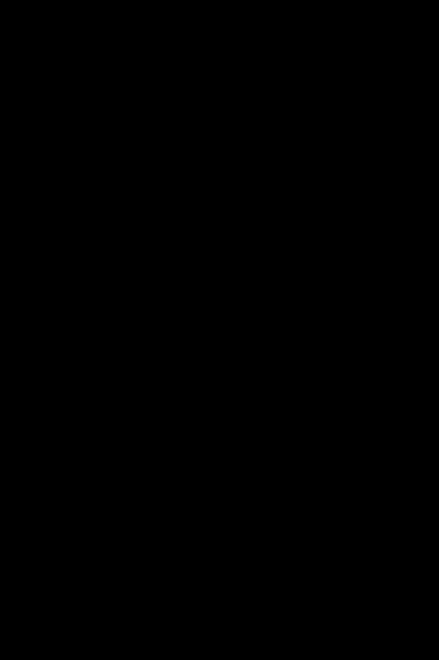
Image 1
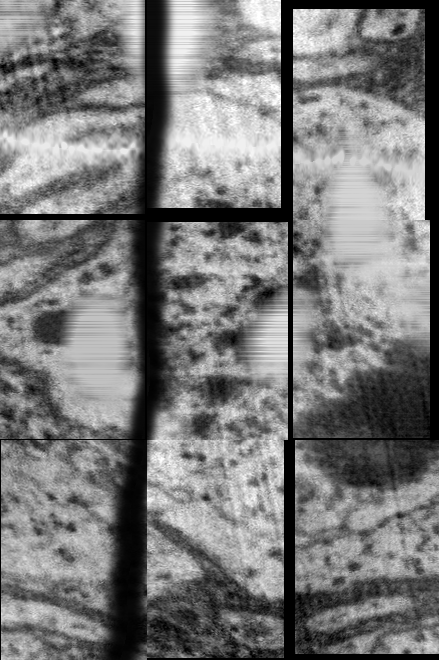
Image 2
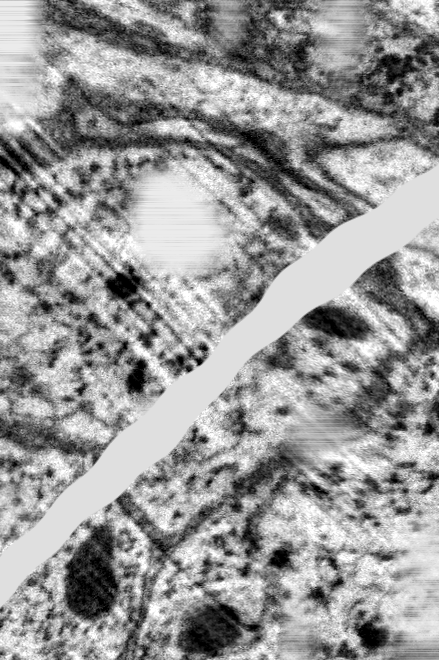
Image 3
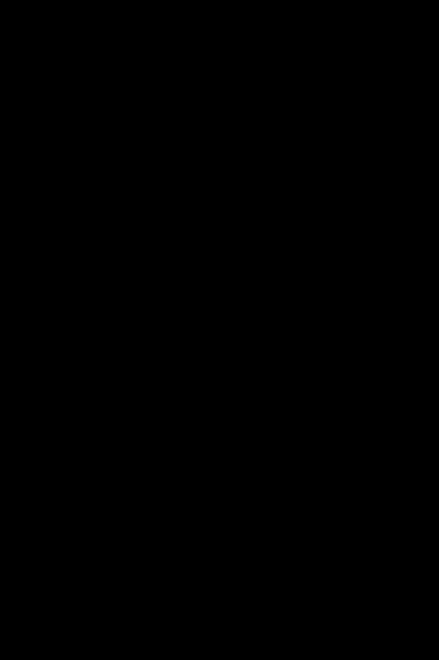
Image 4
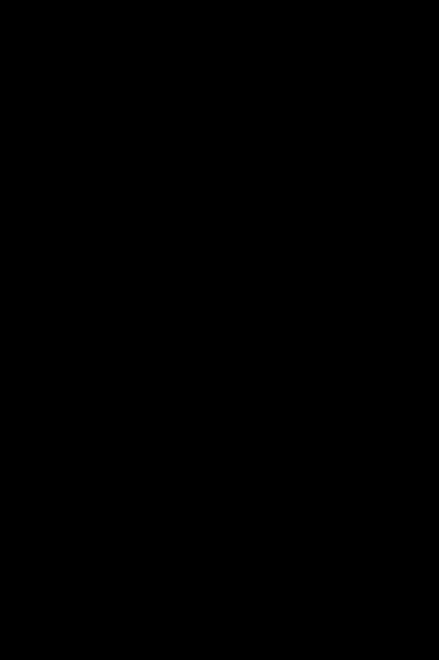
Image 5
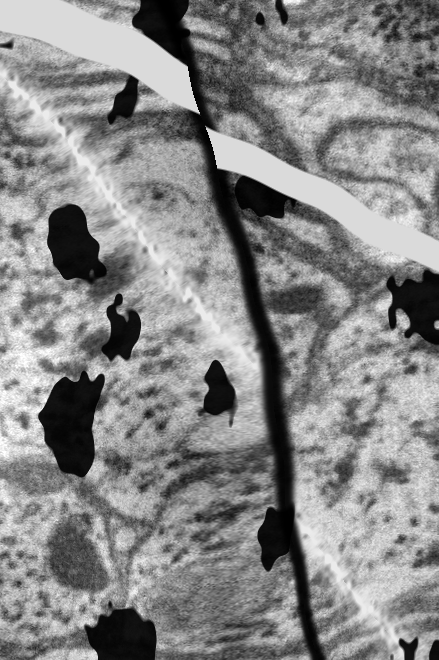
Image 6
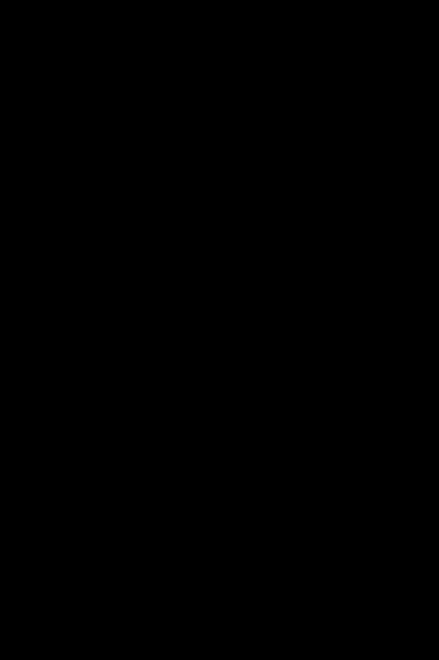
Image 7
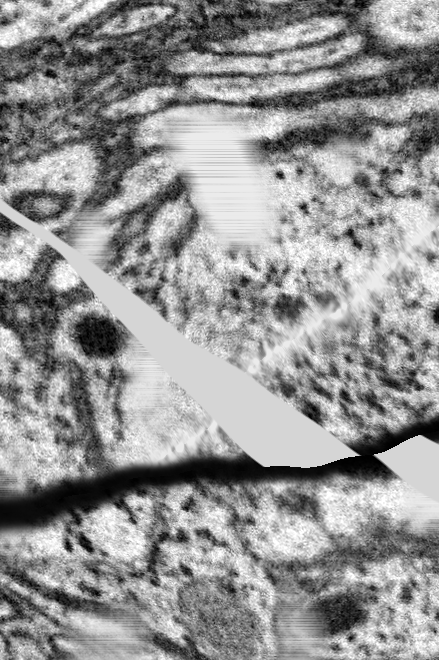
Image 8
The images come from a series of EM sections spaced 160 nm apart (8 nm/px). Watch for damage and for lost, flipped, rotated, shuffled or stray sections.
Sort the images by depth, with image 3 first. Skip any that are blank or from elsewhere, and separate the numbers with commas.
3, 6, 8, 2

